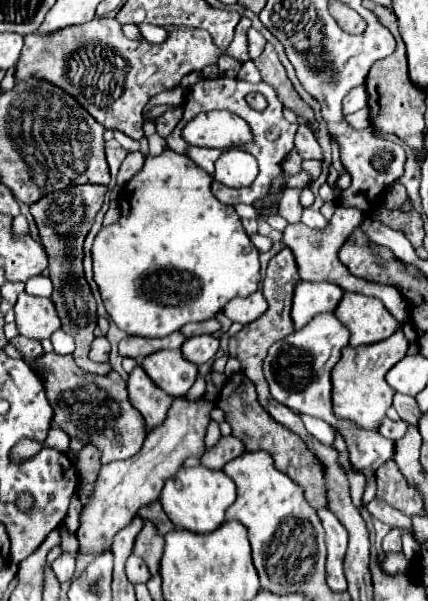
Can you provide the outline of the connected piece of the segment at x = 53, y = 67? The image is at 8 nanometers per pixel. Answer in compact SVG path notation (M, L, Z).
M96 17L90 23L48 33L48 37L26 35L16 79L38 75L54 81L54 85L74 95L106 129L118 129L132 139L142 139L142 109L148 99L176 89L184 75L202 71L206 65L216 63L216 57L218 49L204 29L174 27L164 43L148 43L146 39L128 39L116 19Z

